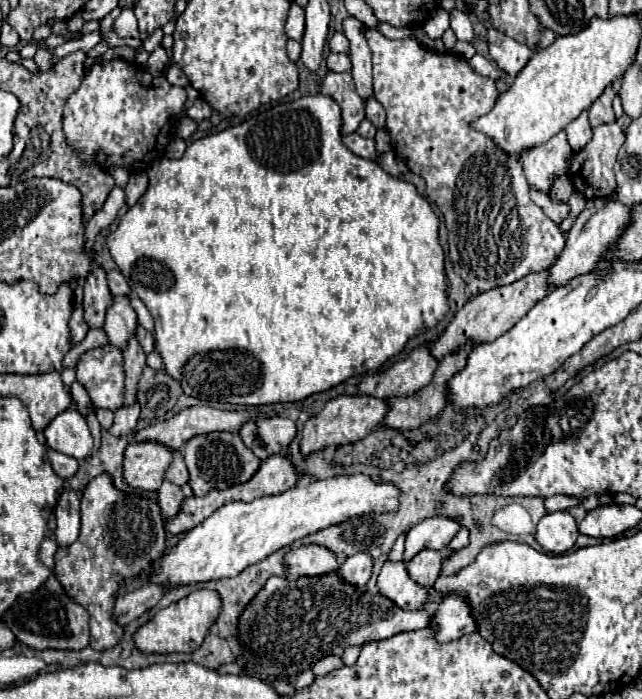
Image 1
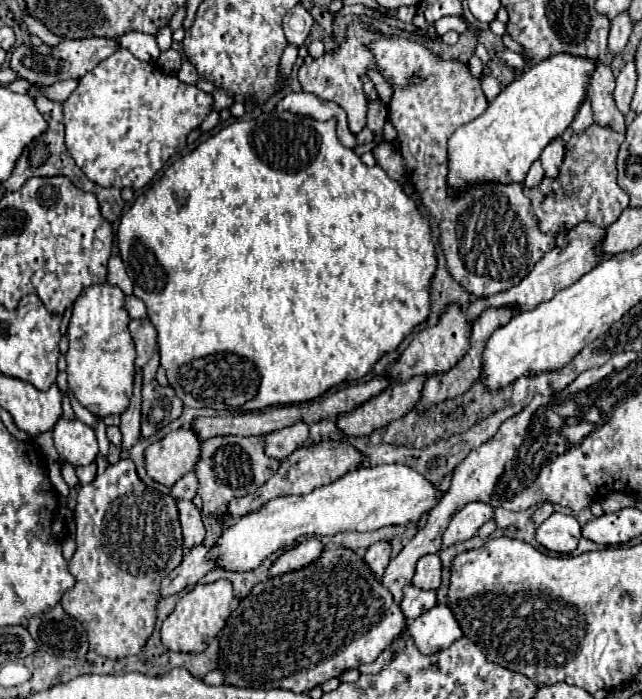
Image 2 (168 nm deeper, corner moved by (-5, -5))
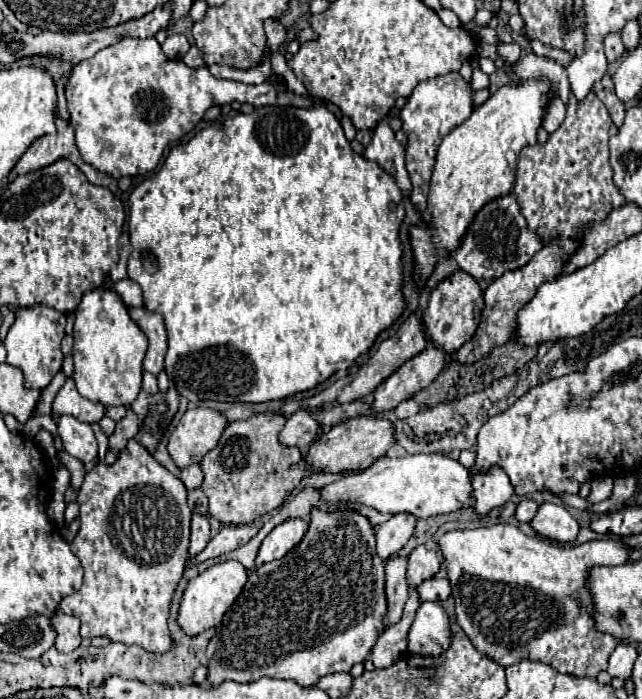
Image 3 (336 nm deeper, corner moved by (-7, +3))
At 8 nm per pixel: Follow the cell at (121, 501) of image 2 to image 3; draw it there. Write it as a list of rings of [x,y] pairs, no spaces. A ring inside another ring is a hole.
[[[130,439],[112,465],[102,463],[86,473],[78,491],[80,531],[72,541],[72,553],[84,567],[84,583],[76,593],[64,597],[60,603],[60,609],[66,615],[80,619],[80,635],[84,639],[108,637],[114,643],[140,645],[150,653],[164,653],[172,647],[166,619],[174,589],[188,559],[192,511],[186,503],[186,495],[182,481],[158,465],[158,461],[154,461],[136,439]]]

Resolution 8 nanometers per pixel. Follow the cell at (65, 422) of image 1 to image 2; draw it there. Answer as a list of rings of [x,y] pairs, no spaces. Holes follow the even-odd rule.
[[[58,419],[54,425],[54,447],[60,453],[60,459],[78,467],[90,465],[98,455],[98,443],[94,431],[82,421]]]

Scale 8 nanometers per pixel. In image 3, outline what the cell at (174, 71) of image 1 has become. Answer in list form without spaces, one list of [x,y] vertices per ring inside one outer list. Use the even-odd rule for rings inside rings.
[[[196,45],[190,47],[190,51],[186,53],[186,57],[184,57],[182,61],[184,61],[188,67],[192,67],[192,69],[198,69],[198,67],[204,65],[204,61],[202,61],[202,53],[200,53],[200,49],[198,49]]]

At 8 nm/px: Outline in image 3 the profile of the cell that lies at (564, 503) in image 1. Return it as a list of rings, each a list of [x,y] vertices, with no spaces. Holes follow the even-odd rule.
[[[524,499],[524,501],[518,503],[514,517],[516,517],[518,521],[526,521],[526,523],[530,523],[530,521],[534,519],[538,507],[540,507],[540,503],[536,503],[536,501],[532,501],[532,499]]]

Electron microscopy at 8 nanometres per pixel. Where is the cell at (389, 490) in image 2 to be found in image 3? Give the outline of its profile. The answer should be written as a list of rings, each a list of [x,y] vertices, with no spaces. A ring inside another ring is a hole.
[[[406,455],[406,457],[378,457],[368,469],[342,477],[334,483],[328,483],[318,489],[320,501],[326,505],[338,505],[338,503],[360,503],[374,507],[380,513],[410,513],[416,519],[432,517],[440,513],[450,513],[460,507],[472,505],[472,485],[468,477],[468,469],[462,467],[456,459],[446,455]]]

